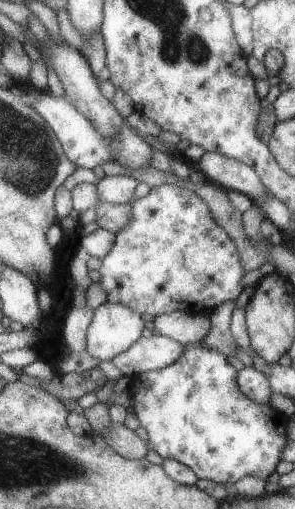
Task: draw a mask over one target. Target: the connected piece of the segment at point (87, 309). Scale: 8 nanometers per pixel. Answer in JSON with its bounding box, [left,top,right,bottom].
[63,304,94,353]

